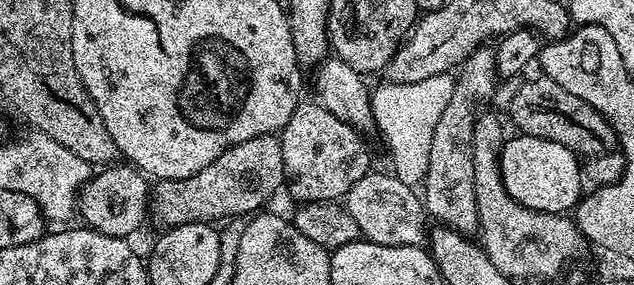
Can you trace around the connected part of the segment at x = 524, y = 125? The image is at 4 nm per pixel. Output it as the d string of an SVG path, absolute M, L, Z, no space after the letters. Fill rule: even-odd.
M538 77L523 84L514 93L509 111L513 114L513 123L520 134L543 137L547 141L567 145L567 149L571 149L578 157L618 150L617 134L612 123L603 118L590 103L579 101L579 97L567 93L550 79Z

